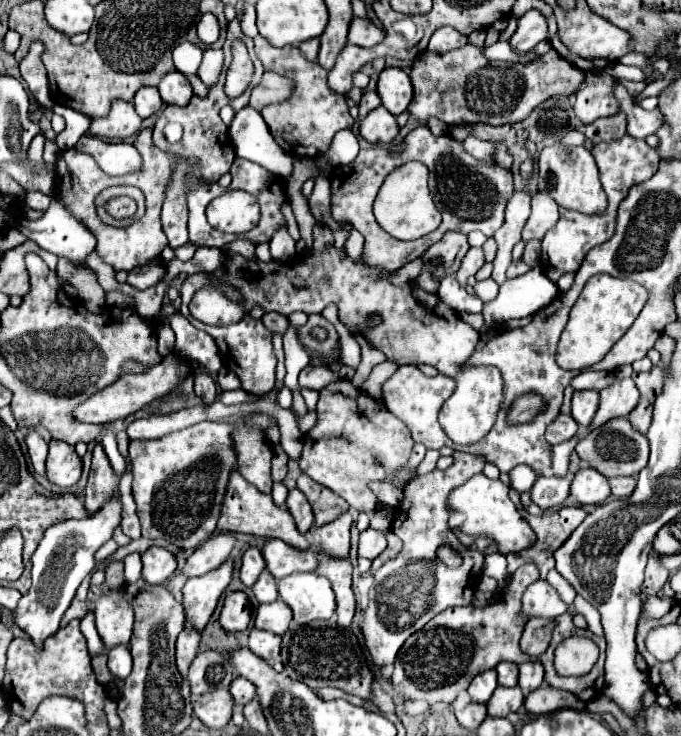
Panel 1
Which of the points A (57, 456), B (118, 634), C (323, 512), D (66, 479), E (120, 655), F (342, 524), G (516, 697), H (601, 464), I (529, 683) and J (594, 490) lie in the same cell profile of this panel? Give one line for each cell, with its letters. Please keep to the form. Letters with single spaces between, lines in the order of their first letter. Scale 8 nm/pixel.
A D
B
C
E
F
G
H
I
J

